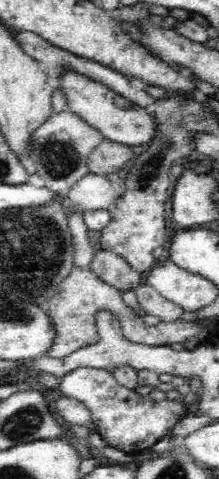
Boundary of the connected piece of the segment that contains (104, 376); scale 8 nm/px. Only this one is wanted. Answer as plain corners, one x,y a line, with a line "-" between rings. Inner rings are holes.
73,369
71,373
59,379
58,389
62,391
63,396
72,397
87,406
95,421
95,431
105,439
107,446
130,454
145,456
154,444
172,431
175,423
188,415
181,399
155,401
148,395
142,396
121,385
110,371
104,369

